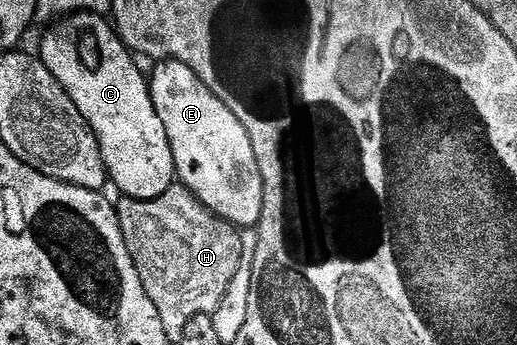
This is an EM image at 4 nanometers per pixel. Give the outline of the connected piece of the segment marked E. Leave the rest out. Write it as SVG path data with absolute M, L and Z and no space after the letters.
M160 60L159 65L149 73L151 98L157 115L161 115L161 123L165 123L165 135L169 139L169 147L173 151L175 176L199 202L236 227L255 227L261 219L263 206L263 180L261 171L257 171L257 155L253 155L253 143L249 143L249 135L245 127L241 127L241 119L201 83L201 79L185 63L180 61Z

